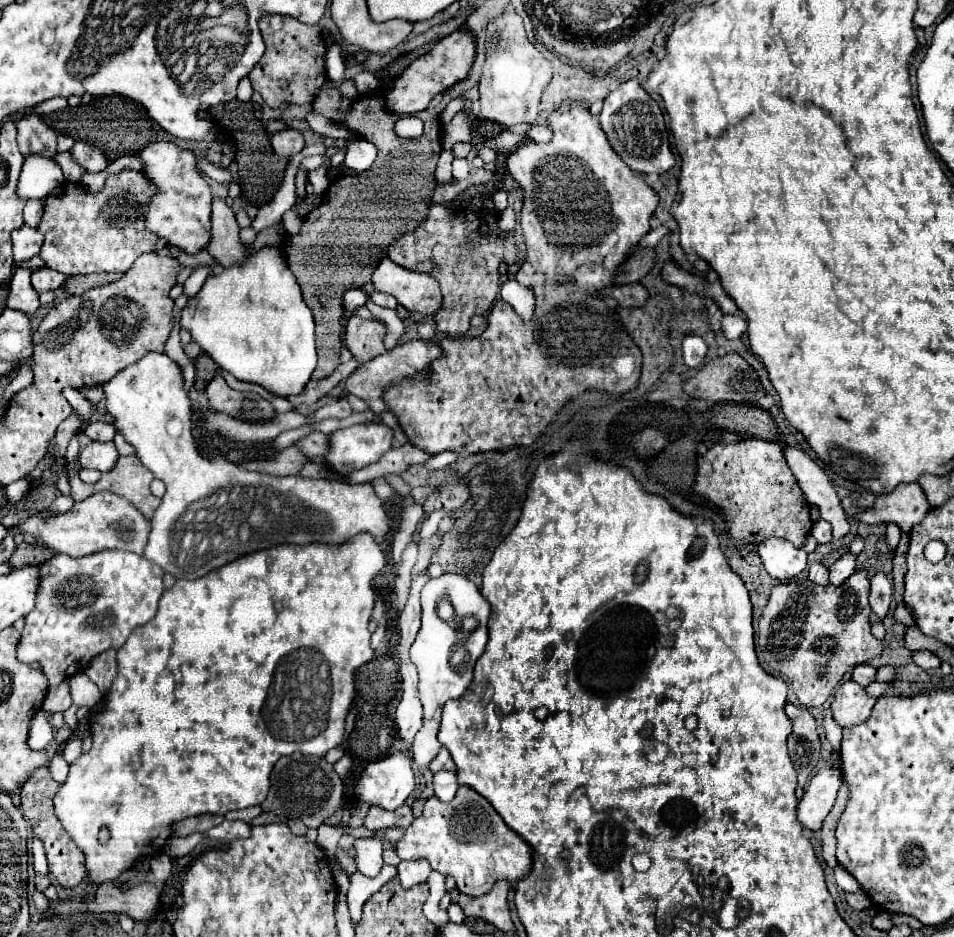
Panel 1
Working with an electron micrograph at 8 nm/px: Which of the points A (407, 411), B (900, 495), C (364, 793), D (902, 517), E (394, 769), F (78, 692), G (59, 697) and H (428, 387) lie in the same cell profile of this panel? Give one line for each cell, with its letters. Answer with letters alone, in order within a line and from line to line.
A H
B D
C E
F
G

